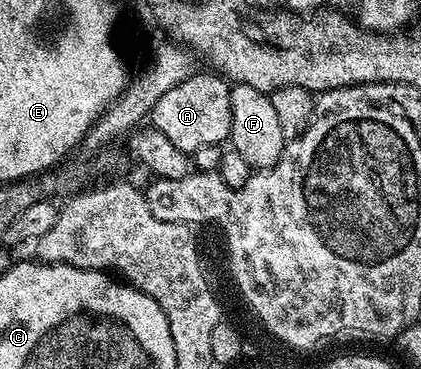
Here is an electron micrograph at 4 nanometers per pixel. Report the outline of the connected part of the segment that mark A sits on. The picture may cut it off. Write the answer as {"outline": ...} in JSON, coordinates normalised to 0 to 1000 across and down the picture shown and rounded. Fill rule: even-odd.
{"outline":[[[466,195],[449,214],[435,217],[420,236],[401,249],[373,282],[359,306],[359,339],[416,401],[456,412],[482,401],[492,390],[525,396],[544,371],[549,347],[549,276],[544,249],[546,225],[513,198]]]}

